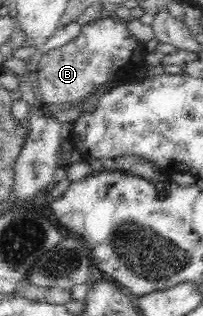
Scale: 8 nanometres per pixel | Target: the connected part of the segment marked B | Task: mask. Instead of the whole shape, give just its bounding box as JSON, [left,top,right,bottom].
[35,17,146,107]

